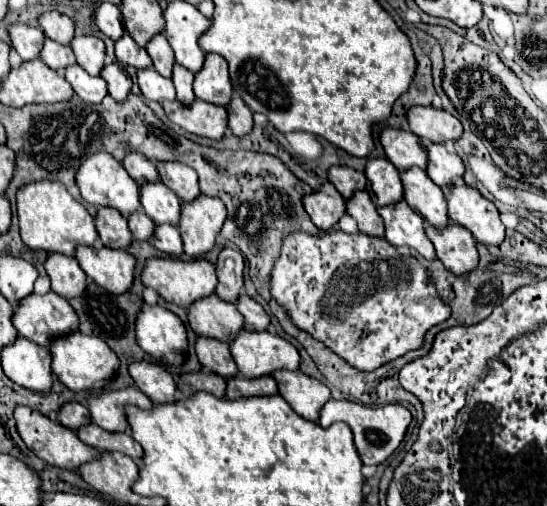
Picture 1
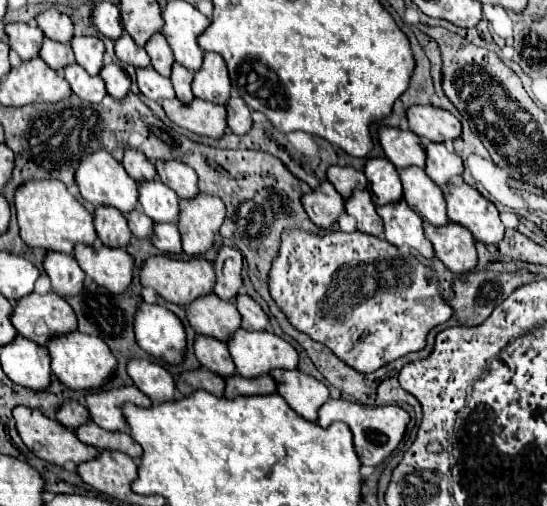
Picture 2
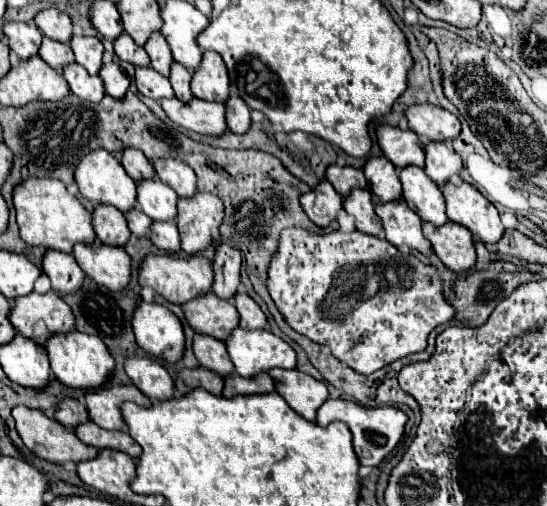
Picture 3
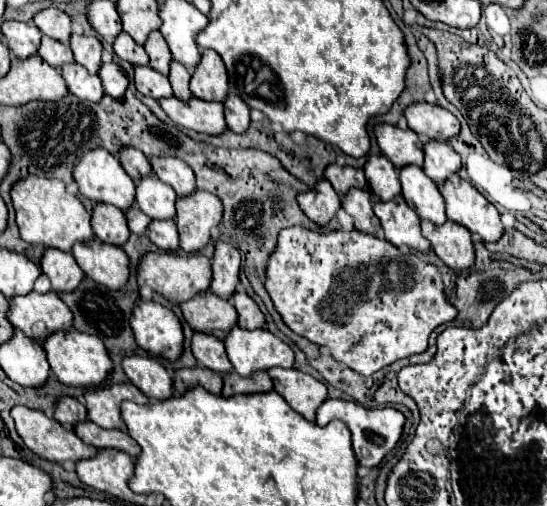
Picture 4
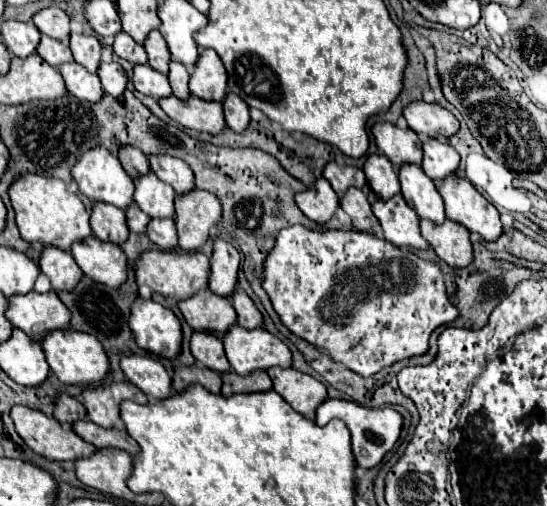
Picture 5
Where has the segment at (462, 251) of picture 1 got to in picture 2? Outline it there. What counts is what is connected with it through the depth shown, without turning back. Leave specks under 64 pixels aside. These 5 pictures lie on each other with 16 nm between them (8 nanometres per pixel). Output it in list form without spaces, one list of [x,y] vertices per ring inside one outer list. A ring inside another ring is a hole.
[[[432,224],[424,226],[428,240],[434,244],[436,256],[454,274],[464,274],[476,268],[478,252],[474,236],[460,224],[448,224],[436,228]]]

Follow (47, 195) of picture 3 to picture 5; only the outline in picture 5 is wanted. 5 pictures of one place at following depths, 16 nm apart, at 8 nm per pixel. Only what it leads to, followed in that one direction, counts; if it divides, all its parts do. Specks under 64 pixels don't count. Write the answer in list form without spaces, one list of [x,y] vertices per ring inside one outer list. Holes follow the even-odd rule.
[[[26,174],[12,184],[10,200],[16,212],[20,236],[26,242],[40,242],[44,246],[70,250],[76,240],[86,240],[92,236],[90,212],[84,208],[82,200],[76,194],[66,190],[66,184],[62,180]]]

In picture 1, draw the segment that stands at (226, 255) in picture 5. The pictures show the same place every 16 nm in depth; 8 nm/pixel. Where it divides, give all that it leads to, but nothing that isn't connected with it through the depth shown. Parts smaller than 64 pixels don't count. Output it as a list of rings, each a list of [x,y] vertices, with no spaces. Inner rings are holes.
[[[224,248],[218,264],[216,264],[216,274],[218,274],[218,286],[216,294],[226,300],[226,302],[236,302],[244,290],[244,258],[238,250]]]

